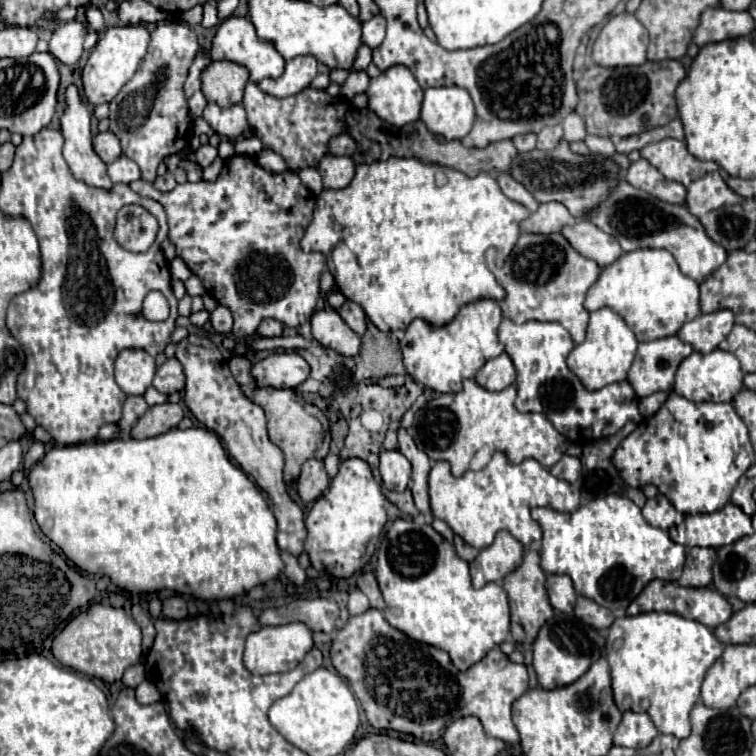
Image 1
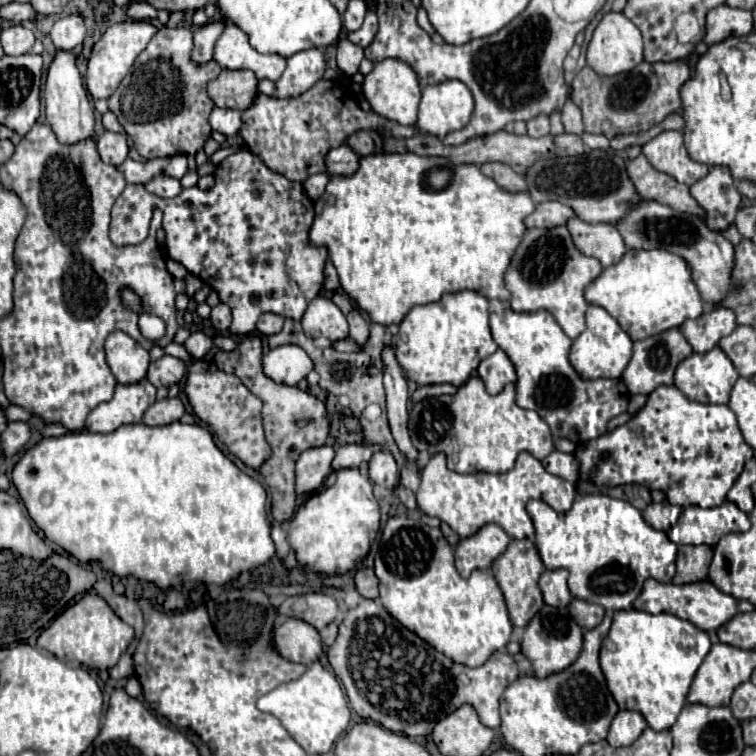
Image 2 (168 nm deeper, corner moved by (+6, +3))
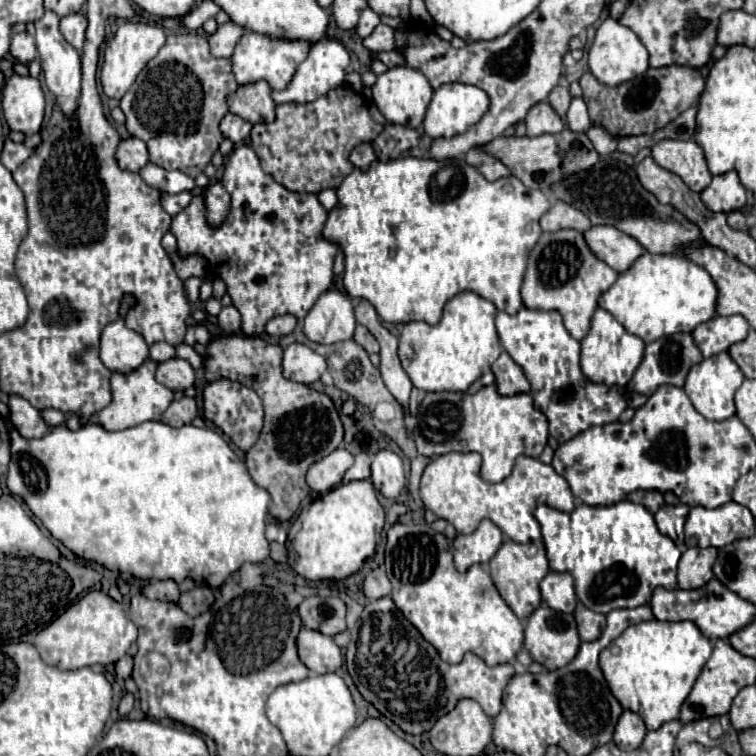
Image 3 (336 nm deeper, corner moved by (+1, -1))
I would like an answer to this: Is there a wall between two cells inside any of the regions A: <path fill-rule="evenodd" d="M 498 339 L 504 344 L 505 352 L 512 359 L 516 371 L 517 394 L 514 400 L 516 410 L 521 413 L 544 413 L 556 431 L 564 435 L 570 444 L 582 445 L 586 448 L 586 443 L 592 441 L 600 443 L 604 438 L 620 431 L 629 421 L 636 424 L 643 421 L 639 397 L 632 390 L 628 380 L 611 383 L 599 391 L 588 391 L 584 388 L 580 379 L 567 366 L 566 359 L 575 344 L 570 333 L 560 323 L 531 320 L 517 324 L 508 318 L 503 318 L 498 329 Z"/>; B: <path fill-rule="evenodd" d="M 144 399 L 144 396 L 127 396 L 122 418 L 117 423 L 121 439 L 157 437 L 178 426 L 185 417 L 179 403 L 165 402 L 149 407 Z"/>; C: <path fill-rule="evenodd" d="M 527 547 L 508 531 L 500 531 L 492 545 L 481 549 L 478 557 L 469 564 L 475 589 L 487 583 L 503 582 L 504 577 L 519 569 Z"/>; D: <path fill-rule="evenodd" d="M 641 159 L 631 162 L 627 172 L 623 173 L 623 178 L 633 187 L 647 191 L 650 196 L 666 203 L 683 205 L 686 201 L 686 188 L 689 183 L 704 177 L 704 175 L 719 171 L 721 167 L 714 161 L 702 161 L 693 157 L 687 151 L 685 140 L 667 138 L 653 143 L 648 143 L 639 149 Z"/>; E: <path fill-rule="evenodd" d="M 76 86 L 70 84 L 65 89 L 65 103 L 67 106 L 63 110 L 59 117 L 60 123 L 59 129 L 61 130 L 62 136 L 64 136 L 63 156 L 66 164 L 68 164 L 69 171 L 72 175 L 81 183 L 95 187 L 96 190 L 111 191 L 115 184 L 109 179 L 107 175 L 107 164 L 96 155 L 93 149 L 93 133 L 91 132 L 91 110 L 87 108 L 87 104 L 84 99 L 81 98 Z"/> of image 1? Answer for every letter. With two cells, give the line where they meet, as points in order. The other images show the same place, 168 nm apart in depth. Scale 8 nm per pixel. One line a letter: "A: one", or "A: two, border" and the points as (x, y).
A: one
B: two, border (149, 407), (131, 427), (128, 436)
C: one
D: two, border (641, 158), (645, 158), (666, 178), (677, 180), (686, 186)
E: one

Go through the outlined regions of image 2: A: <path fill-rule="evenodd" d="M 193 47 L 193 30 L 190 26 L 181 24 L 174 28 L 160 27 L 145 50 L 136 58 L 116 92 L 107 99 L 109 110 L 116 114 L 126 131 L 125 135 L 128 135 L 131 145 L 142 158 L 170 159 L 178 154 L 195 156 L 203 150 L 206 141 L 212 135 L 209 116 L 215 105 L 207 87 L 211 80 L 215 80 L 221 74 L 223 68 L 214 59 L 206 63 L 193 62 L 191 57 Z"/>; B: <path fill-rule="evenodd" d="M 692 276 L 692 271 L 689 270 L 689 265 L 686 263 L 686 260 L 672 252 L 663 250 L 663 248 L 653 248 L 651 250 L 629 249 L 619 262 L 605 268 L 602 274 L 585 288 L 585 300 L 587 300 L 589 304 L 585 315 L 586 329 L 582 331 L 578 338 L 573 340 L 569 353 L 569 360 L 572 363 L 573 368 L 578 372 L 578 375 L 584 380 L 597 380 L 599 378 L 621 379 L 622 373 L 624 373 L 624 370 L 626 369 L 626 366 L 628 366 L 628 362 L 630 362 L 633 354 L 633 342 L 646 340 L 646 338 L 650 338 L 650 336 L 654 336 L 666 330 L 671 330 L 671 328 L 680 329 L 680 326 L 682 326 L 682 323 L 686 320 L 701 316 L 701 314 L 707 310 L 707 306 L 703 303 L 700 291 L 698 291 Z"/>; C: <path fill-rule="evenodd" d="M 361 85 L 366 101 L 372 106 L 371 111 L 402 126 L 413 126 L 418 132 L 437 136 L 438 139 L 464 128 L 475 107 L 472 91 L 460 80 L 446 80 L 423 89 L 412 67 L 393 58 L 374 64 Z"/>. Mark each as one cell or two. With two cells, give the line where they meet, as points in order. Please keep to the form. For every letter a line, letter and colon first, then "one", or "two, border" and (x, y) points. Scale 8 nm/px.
A: one
B: two, border (589, 305), (591, 303), (600, 305), (633, 341)
C: two, border (423, 89), (419, 99), (415, 126)

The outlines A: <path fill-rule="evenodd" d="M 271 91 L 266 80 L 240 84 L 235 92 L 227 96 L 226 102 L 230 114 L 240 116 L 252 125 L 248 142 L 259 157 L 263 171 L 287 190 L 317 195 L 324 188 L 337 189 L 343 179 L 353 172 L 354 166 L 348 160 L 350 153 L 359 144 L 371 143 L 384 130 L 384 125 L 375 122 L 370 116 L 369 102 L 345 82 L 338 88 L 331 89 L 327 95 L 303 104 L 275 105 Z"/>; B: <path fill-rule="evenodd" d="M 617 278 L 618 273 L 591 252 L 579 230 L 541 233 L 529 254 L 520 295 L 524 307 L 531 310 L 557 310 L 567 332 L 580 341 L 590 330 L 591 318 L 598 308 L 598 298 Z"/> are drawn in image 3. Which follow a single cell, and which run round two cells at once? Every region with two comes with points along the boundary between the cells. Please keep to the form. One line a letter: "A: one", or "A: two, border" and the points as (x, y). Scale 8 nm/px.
A: two, border (276, 105), (274, 109), (275, 115), (270, 121), (258, 121), (252, 125)
B: one

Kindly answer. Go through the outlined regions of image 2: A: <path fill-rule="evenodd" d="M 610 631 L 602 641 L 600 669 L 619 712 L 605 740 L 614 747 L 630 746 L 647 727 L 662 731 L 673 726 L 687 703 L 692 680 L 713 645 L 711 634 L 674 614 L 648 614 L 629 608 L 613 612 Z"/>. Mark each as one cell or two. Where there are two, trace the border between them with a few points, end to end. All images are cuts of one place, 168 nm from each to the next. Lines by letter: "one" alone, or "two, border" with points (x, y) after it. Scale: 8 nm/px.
A: two, border (619, 710), (634, 709), (643, 717), (648, 726)

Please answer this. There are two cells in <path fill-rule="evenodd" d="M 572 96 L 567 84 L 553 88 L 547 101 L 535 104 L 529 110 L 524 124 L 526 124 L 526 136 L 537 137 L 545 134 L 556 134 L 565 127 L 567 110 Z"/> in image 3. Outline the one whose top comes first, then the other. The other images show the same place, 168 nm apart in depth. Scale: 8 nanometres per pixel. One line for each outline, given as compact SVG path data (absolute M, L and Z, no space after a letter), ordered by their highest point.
M561 83L560 86L553 88L547 97L547 102L552 106L556 114L561 117L561 121L566 123L567 110L570 106L572 96L569 93L567 84Z
M547 101L535 104L529 110L524 124L526 124L526 136L530 137L556 134L565 127L561 117L556 114Z

